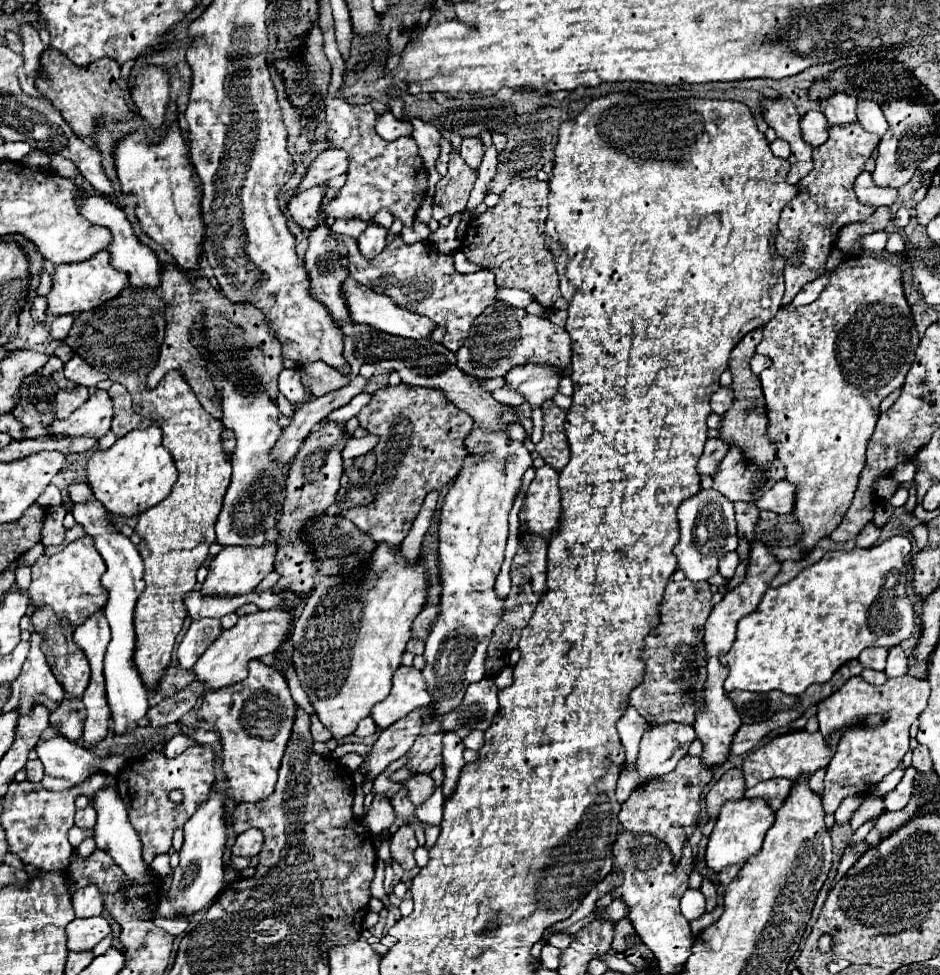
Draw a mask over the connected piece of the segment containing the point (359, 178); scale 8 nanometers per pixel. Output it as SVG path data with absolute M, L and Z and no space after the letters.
M328 94L324 102L326 120L330 124L330 130L326 134L330 148L342 148L350 154L348 182L338 192L338 196L328 206L324 206L324 214L328 218L356 216L370 222L380 208L390 208L394 212L394 218L402 220L404 226L410 226L428 186L416 142L412 138L398 138L394 142L382 140L374 130L378 116L372 106L350 106L340 94Z

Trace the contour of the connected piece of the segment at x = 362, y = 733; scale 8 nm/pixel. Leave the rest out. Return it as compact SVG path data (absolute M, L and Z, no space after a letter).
M368 716L368 718L364 718L360 724L358 724L358 728L356 728L356 736L358 738L366 738L366 736L372 736L372 734L376 734L378 732L378 726L374 724L374 720Z

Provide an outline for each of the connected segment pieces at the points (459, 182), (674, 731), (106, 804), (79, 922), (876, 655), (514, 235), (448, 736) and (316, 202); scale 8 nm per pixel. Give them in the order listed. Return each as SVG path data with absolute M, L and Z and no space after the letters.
M452 152L452 160L448 162L448 174L442 176L436 184L432 216L440 220L444 216L454 216L456 212L462 212L466 208L474 182L476 170L468 168L458 152Z
M666 724L648 728L640 742L640 756L636 764L640 782L648 782L672 772L678 760L688 754L694 740L696 732L692 726Z
M104 788L104 792L96 792L96 796L92 796L92 806L98 814L98 820L94 826L96 846L100 850L104 850L106 854L110 854L112 860L124 870L124 874L128 878L138 880L138 882L150 882L150 874L146 872L146 868L144 868L146 864L142 860L140 838L128 820L128 812L126 812L126 806L124 806L118 790L116 788Z
M104 916L94 918L74 918L66 926L68 936L68 950L72 952L84 952L92 950L102 938L110 934L110 924Z
M866 648L860 652L858 660L864 668L874 668L874 670L884 670L886 666L886 648Z
M538 178L514 180L500 194L500 200L494 208L488 208L484 214L468 222L466 236L462 242L462 252L472 264L492 270L496 274L496 284L500 288L520 288L520 290L526 290L546 310L566 310L568 302L562 298L560 288L558 288L556 262L544 244L546 242L546 236L544 236L546 216L548 216L548 182L540 182Z
M446 732L444 734L444 786L442 786L442 794L444 800L448 800L448 796L452 796L454 788L456 788L456 778L460 776L462 768L464 768L464 744L460 742L460 738L456 736L456 732Z
M314 186L300 194L294 194L288 202L288 212L292 220L296 220L302 228L312 230L324 222L324 216L320 214L320 204L324 198L324 188Z

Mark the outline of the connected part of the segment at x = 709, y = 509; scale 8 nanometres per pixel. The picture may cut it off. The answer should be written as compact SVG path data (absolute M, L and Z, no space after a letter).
M700 490L696 496L684 500L678 508L678 524L680 524L680 540L674 546L674 554L678 558L678 568L686 574L688 580L708 580L718 572L718 554L732 552L738 546L738 536L734 532L734 506L732 502L716 492Z

